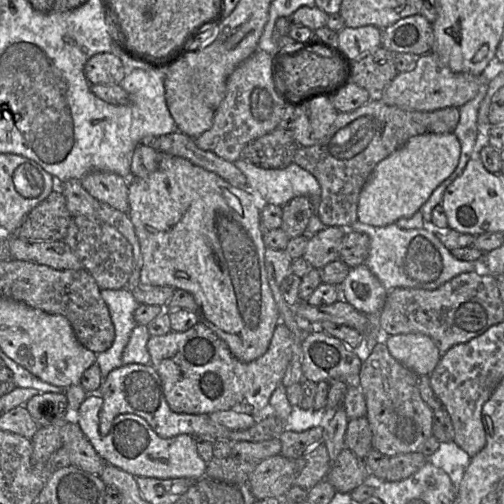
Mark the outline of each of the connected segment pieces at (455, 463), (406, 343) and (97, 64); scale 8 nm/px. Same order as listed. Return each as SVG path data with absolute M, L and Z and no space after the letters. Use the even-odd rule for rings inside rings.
M454 441L440 443L438 450L429 456L429 462L444 470L457 492L471 457Z
M421 333L390 335L385 344L394 359L418 376L430 375L442 356L433 340Z
M111 53L95 54L84 67L85 77L90 84L120 84L127 72L127 66Z

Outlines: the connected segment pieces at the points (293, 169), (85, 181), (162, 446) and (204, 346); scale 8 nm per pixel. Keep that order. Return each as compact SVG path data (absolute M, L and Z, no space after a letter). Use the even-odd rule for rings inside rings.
M239 159L234 162L234 165L246 176L247 186L257 198L258 204L259 199L261 199L261 204L269 203L282 207L298 196L306 196L311 201L317 201L317 213L310 218L304 235L313 236L326 227L318 216L321 187L317 179L310 172L295 163L291 163L283 169L264 169L243 159Z
M93 171L80 181L93 197L119 211L128 213L128 182L125 178L111 172Z
M92 395L87 397L79 407L76 423L106 463L114 465L134 477L154 477L160 479L190 478L199 480L206 476L207 462L198 454L195 440L191 435L180 434L171 438L163 438L151 428L145 419L130 413L116 416L109 433L102 435L99 431L99 412L102 405L103 398L101 396Z
M200 321L184 332L151 336L147 349L150 364L160 376L166 401L174 412L209 415L231 410L238 404L249 404L260 411L269 405L272 393L282 383L292 356L293 337L288 327L279 322L266 353L245 363L235 358L228 345Z

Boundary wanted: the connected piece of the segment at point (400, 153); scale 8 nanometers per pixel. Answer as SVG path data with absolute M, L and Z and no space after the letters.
M454 132L425 133L411 137L402 147L380 161L373 169L359 195L358 220L364 224L381 227L396 223L401 218L410 218L420 210L438 185L453 173L459 162L460 153L461 145Z

